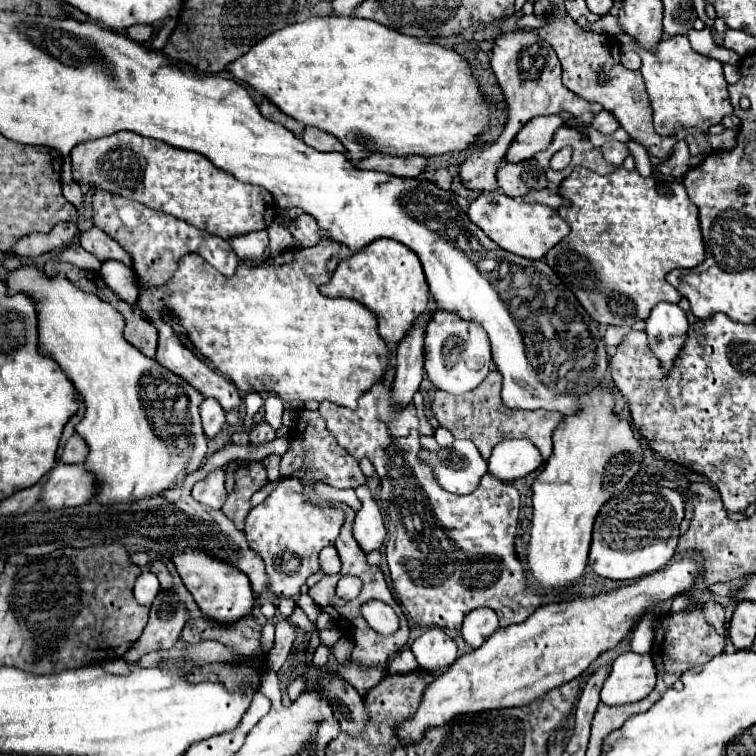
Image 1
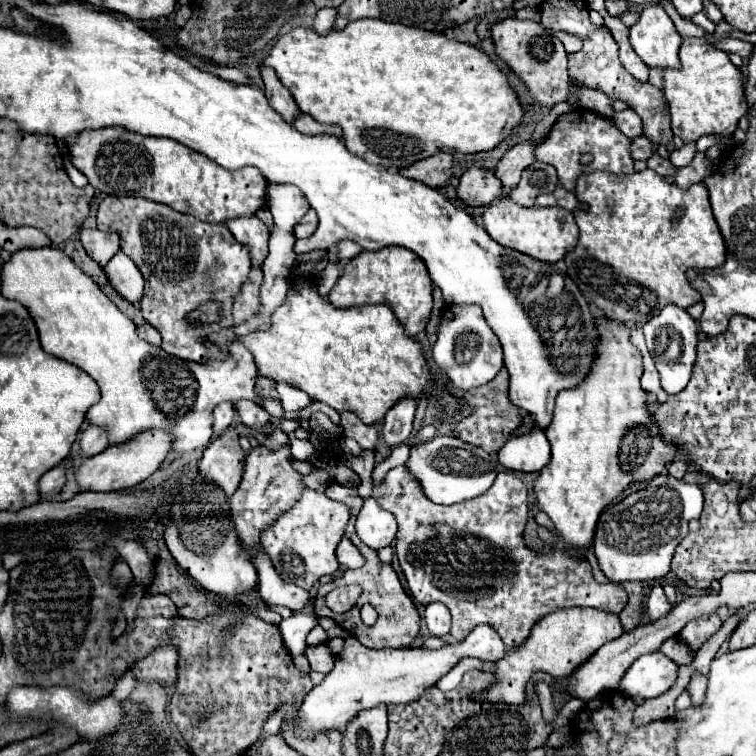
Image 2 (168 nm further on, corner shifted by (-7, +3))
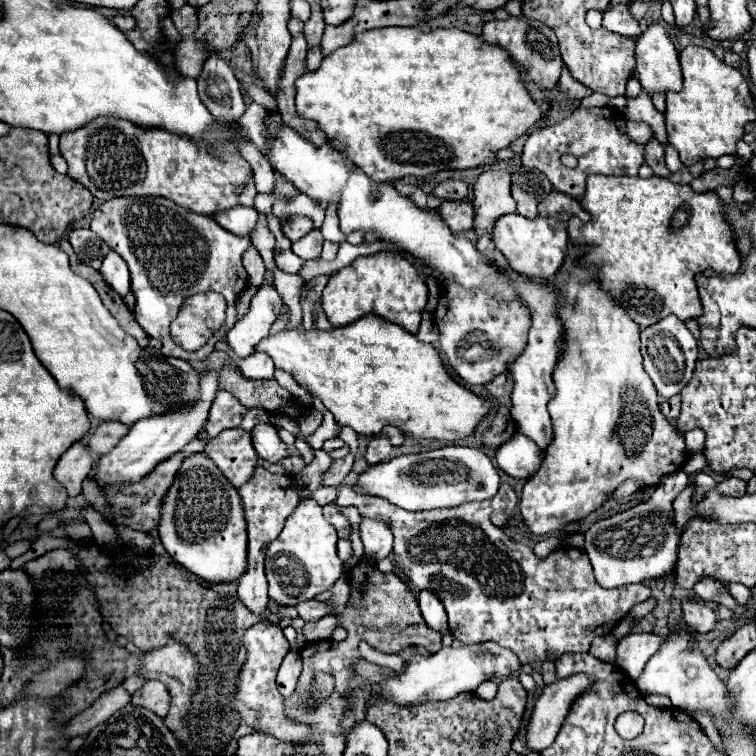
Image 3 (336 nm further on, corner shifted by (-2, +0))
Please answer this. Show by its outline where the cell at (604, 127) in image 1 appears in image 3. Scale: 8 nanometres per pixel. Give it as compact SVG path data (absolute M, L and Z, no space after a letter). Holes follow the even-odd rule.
M626 121L626 133L636 143L646 143L650 137L654 137L650 125L646 125L642 121Z

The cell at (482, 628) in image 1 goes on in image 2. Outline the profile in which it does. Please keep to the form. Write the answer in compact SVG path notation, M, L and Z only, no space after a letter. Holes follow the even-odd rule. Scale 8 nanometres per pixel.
M483 624L477 626L465 640L457 644L447 644L441 650L427 648L383 648L373 650L363 646L355 636L345 638L345 648L337 654L337 662L333 672L325 676L321 684L317 684L303 700L299 708L299 718L295 720L295 734L309 738L319 732L339 730L345 732L345 724L361 710L373 708L379 704L409 704L421 698L421 694L435 686L449 670L453 670L463 658L479 658L483 662L497 662L505 656L507 648L501 642L499 634Z

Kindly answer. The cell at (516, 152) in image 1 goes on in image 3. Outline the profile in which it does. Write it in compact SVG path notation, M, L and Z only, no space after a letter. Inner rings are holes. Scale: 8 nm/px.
M484 171L474 185L474 229L480 235L490 235L496 217L516 211L516 201L510 193L510 171Z

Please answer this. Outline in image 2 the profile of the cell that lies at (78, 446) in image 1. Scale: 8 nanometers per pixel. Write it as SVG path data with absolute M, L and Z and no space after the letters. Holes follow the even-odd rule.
M89 424L81 432L79 446L81 446L83 458L91 458L91 456L103 452L109 446L109 438L105 434L105 426L93 426L93 424Z

